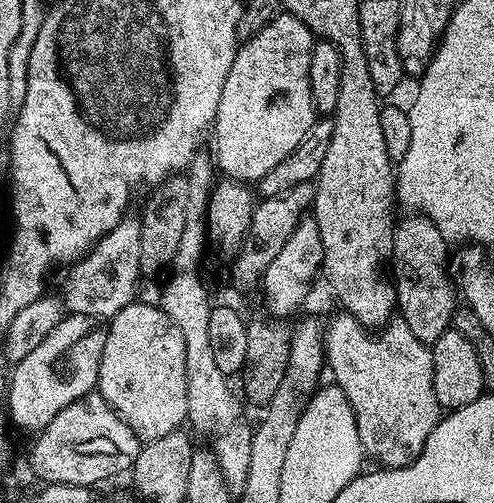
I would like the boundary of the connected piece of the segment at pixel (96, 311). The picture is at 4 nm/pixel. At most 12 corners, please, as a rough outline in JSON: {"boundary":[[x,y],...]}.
{"boundary":[[128,214],[70,265],[66,307],[110,318],[137,296]]}

